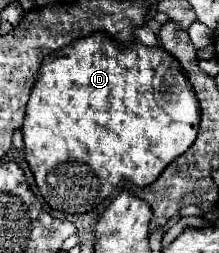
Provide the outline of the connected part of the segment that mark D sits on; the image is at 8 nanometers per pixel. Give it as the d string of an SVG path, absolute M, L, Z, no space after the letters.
M104 34L80 38L44 58L26 108L22 136L24 158L44 202L52 210L66 214L90 212L102 204L120 182L144 188L152 184L174 158L192 146L198 134L198 122L176 122L176 118L168 118L168 114L156 106L152 74L156 74L160 58L164 58L164 50L160 46L148 48L134 42L130 48L120 48Z

